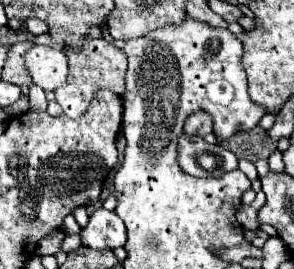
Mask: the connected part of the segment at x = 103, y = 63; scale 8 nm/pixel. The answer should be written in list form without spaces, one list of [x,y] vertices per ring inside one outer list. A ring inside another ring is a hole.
[[[86,37],[82,47],[70,47],[68,49],[68,61],[70,61],[68,79],[62,87],[58,87],[54,91],[56,101],[60,103],[60,107],[64,109],[64,113],[68,117],[72,117],[72,119],[80,117],[86,111],[92,93],[98,89],[110,89],[116,95],[124,95],[124,89],[126,89],[124,77],[126,77],[126,67],[128,67],[126,55],[120,49],[116,49],[114,45],[110,45],[106,39]]]

